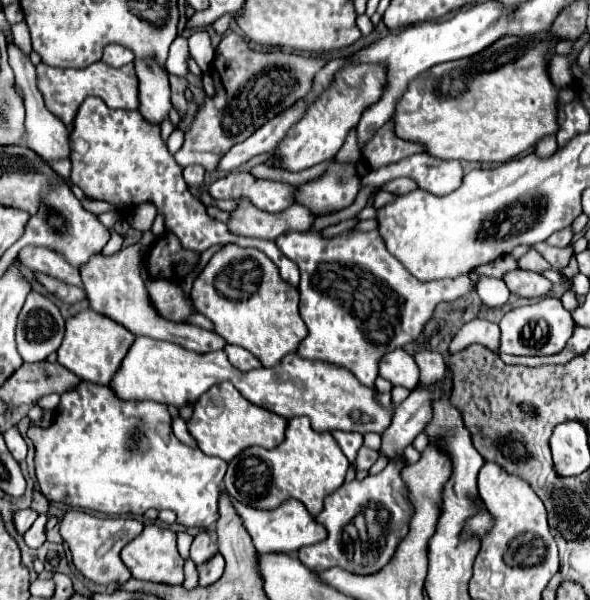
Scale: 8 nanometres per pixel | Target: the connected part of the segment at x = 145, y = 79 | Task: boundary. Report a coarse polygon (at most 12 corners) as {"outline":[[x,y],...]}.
{"outline":[[152,60],[134,62],[138,112],[162,124],[172,108],[168,74]]}

